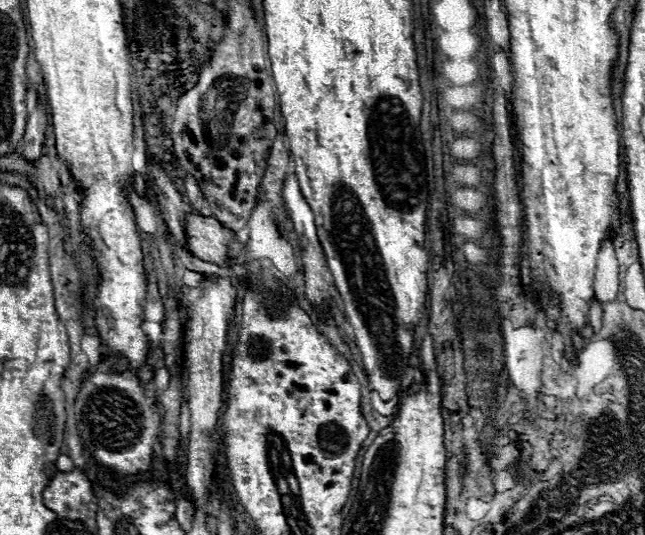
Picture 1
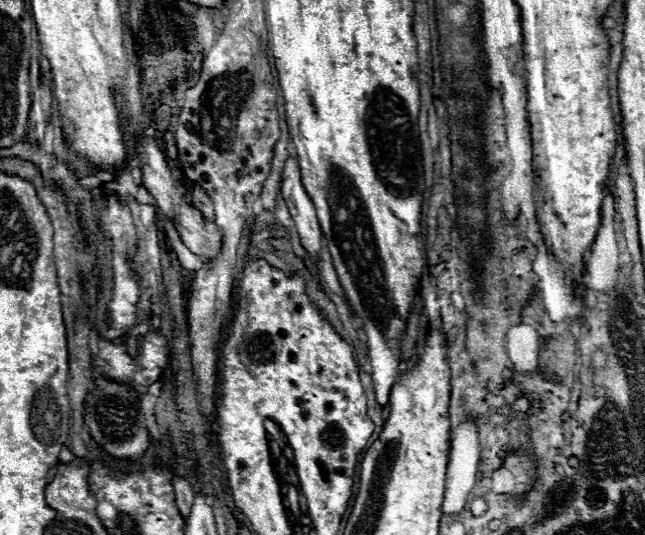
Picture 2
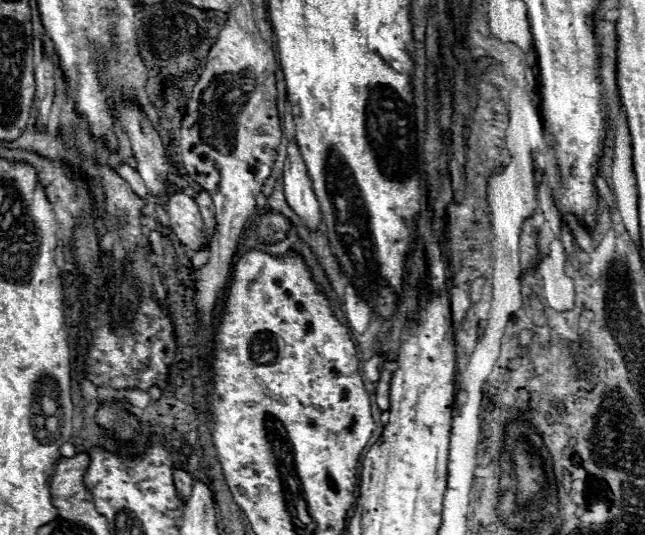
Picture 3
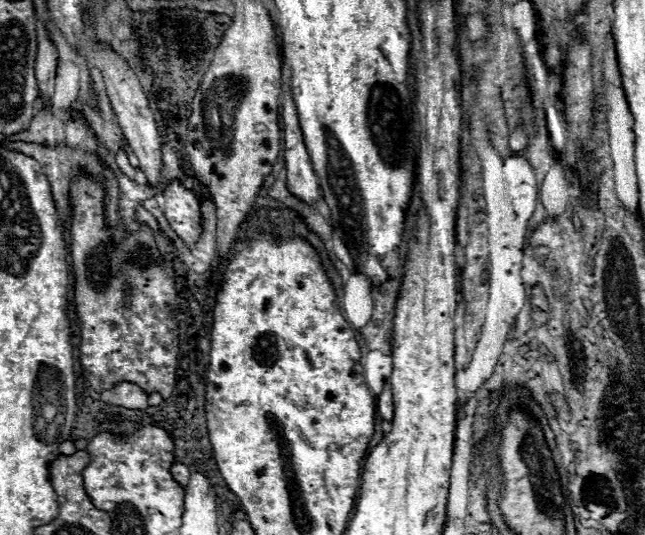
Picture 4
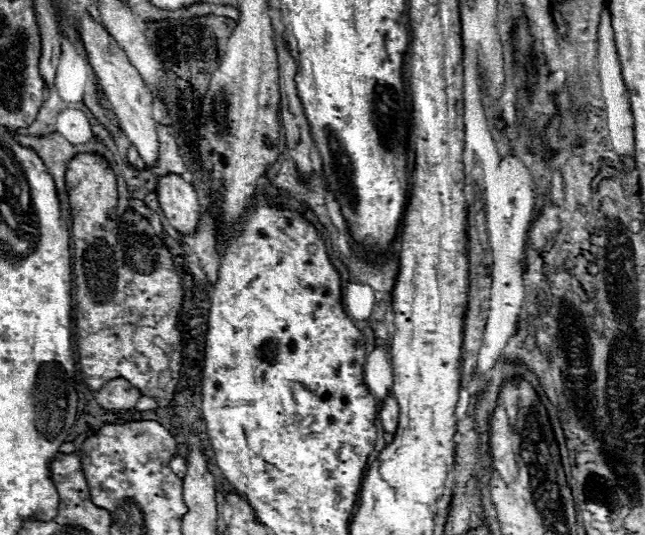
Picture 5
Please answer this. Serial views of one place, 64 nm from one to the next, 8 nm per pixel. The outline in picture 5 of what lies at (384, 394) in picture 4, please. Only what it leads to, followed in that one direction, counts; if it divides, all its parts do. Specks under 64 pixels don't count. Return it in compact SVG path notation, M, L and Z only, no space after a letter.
M392 392L384 398L382 406L380 406L380 422L384 426L386 432L394 434L396 432L396 424L398 424L398 404L392 396Z

